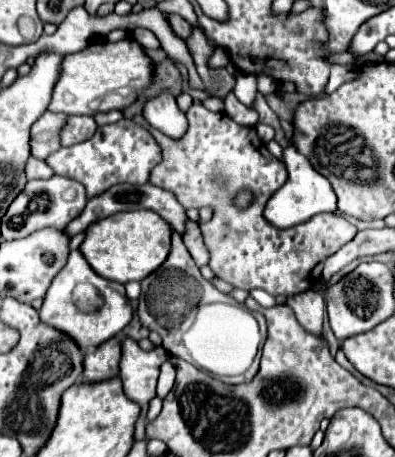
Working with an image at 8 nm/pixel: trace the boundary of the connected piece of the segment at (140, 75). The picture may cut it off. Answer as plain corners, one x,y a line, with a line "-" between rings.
123,38
119,42
99,42
91,44
81,52
65,56
61,78
53,90
49,110
65,114
87,114
95,116
109,110
125,110
131,106
139,94
151,86
155,64
147,56
145,48
133,38

